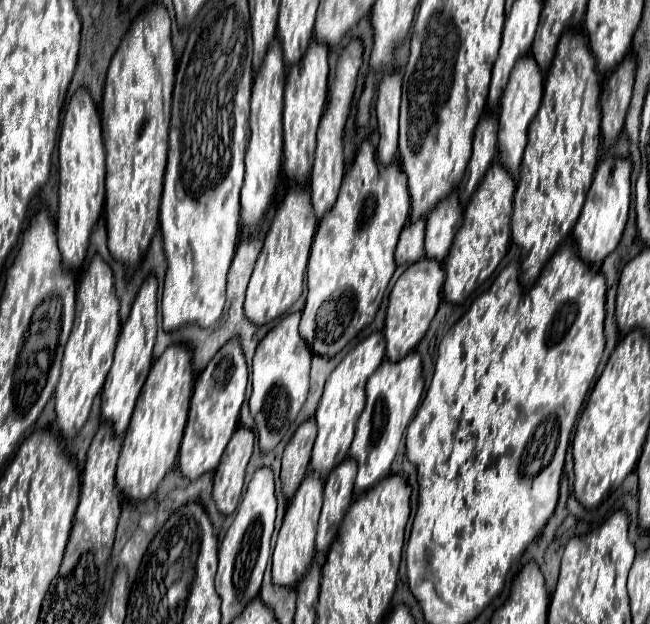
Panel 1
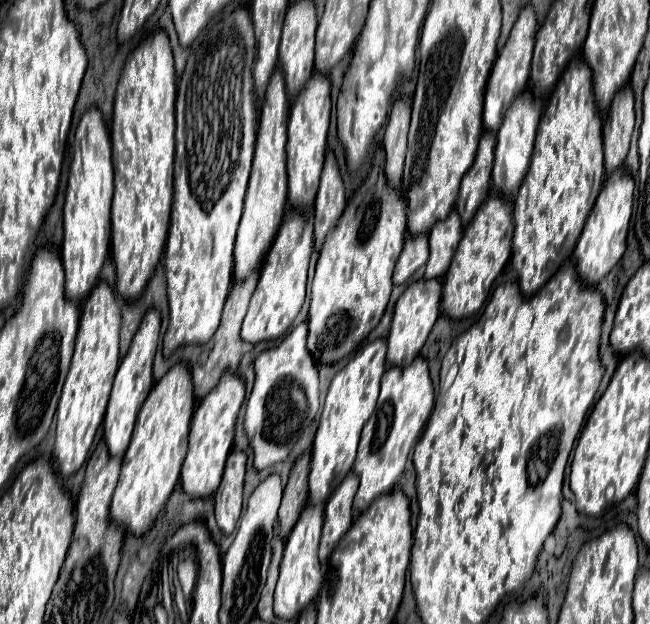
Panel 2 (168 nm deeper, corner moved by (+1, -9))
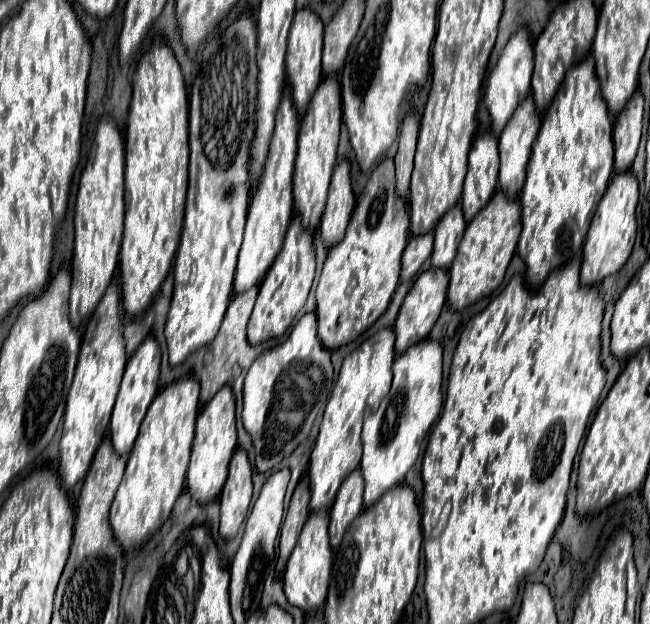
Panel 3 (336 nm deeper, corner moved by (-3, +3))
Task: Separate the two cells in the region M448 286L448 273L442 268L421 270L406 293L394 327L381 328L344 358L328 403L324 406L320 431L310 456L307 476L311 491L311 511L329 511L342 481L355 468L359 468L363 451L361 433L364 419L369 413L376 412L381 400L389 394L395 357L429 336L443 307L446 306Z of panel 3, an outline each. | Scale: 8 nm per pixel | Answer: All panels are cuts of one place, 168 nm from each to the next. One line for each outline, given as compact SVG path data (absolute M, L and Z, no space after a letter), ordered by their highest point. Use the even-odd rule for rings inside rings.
M442 268L421 270L419 275L415 277L412 287L406 293L404 301L401 304L398 318L396 318L393 327L395 332L395 353L397 355L403 354L413 344L427 339L430 331L432 331L432 327L439 319L443 307L446 306L448 286L448 273Z
M381 328L344 358L337 381L333 386L328 403L323 409L322 423L312 449L307 476L309 478L311 511L329 511L342 485L342 481L355 468L359 468L363 445L361 433L364 419L378 409L381 400L389 394L392 384L392 365L395 353L395 332L393 328Z

